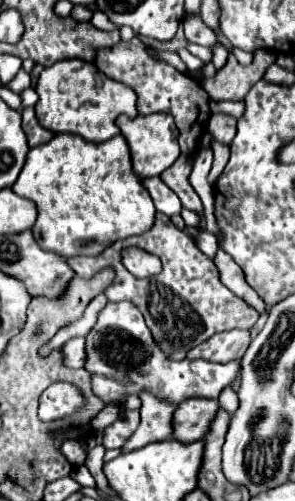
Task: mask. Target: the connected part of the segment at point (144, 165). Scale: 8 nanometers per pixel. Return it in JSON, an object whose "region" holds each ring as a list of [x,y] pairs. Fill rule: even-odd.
{"region":[[[154,113],[154,115],[146,115],[146,117],[138,115],[136,119],[128,119],[126,115],[120,115],[116,125],[120,127],[124,139],[128,141],[130,155],[132,155],[132,167],[140,179],[160,175],[164,169],[168,169],[178,159],[178,155],[180,155],[178,129],[170,115]]]}

